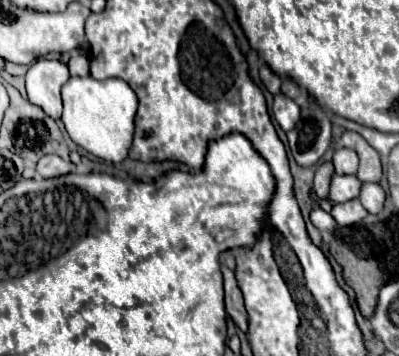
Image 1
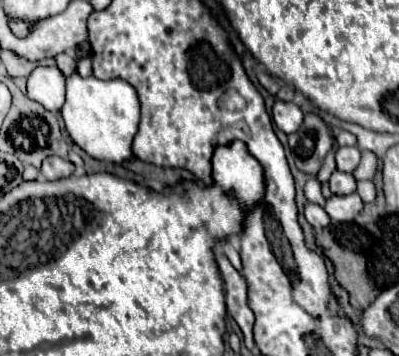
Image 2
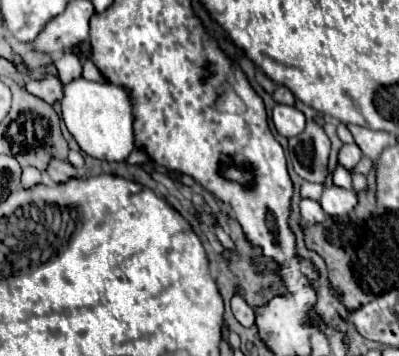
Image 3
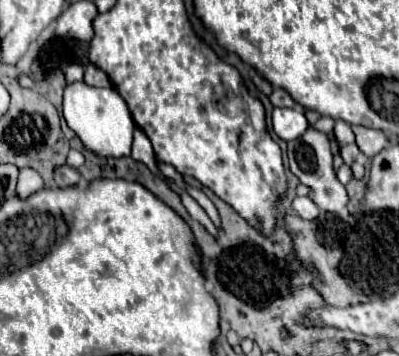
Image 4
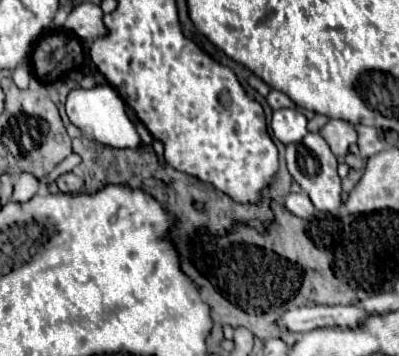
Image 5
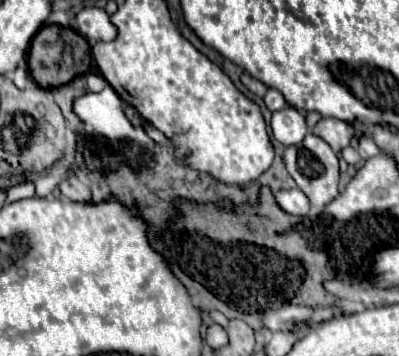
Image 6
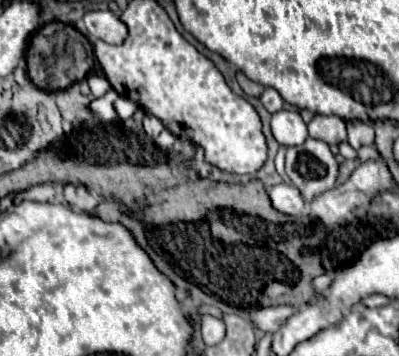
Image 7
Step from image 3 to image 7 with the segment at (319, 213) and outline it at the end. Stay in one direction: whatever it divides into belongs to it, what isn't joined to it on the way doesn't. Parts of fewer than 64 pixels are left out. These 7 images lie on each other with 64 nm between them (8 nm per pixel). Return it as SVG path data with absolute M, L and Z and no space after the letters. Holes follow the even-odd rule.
M288 184L270 186L268 198L270 198L272 206L286 216L298 216L298 214L304 212L304 206L306 206L300 192L294 186L288 186Z

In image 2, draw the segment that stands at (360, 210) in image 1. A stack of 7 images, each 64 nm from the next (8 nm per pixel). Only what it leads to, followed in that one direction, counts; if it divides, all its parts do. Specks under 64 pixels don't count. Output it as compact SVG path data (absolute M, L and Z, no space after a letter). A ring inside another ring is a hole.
M356 192L346 194L346 196L328 196L324 210L332 218L332 222L350 222L360 210L362 210L362 200Z

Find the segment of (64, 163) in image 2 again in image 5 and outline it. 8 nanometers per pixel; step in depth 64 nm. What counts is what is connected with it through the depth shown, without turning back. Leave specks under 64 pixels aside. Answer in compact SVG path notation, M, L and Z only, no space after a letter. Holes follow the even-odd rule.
M72 172L62 174L62 176L56 180L56 184L58 184L60 192L66 192L66 194L74 194L74 192L80 192L80 190L82 190L82 180L80 180L76 174L72 174Z

